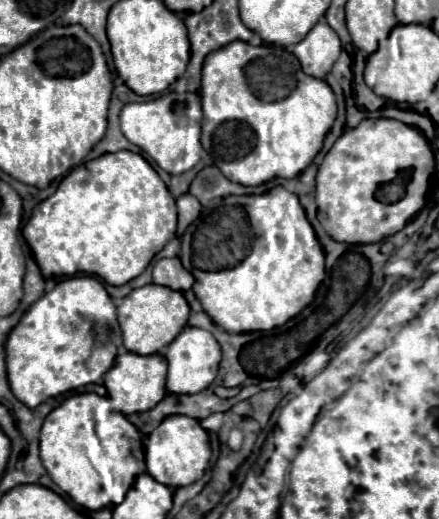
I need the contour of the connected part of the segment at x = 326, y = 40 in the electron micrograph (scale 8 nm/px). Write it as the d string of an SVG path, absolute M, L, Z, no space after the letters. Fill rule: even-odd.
M319 21L301 43L295 45L295 57L301 61L301 67L307 75L325 79L325 75L331 71L333 63L337 61L341 53L341 41L327 27L325 21Z

